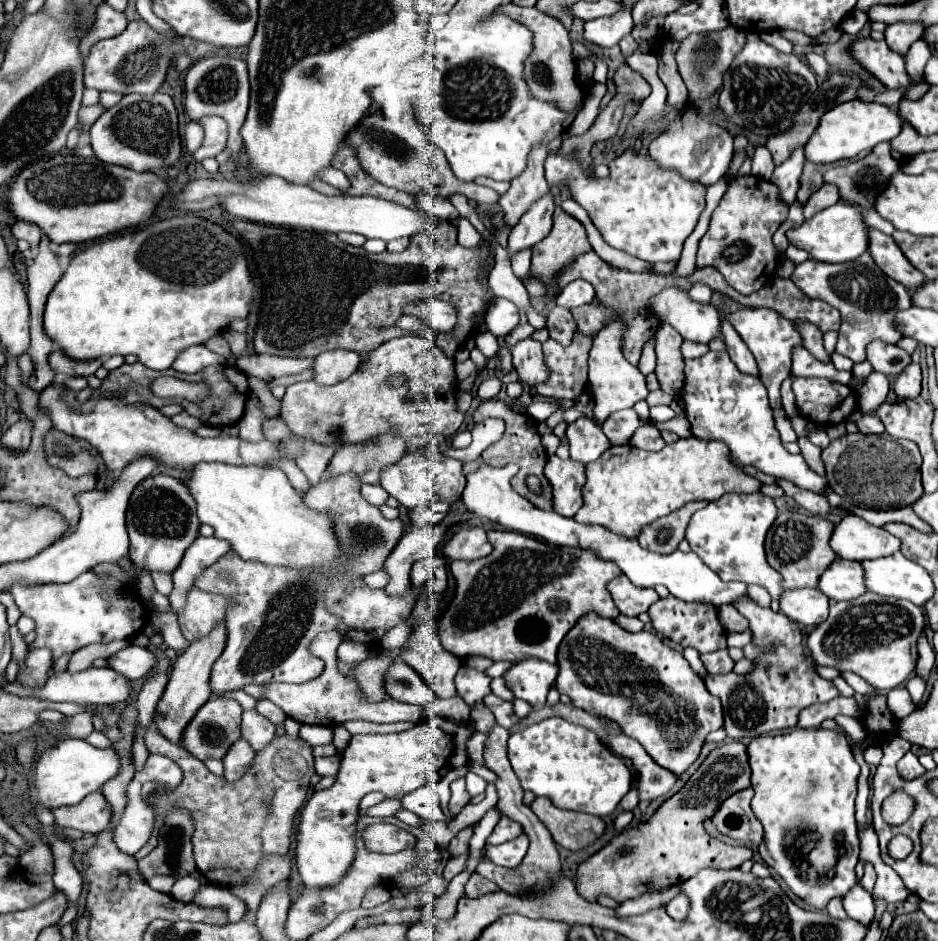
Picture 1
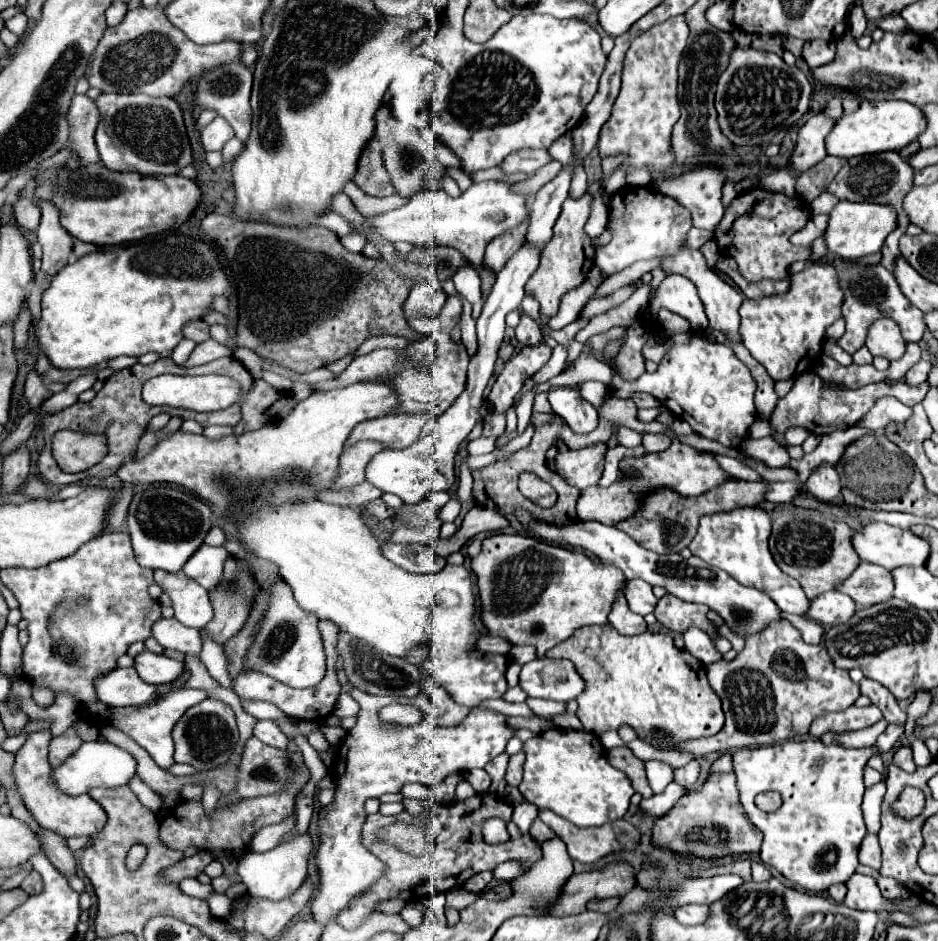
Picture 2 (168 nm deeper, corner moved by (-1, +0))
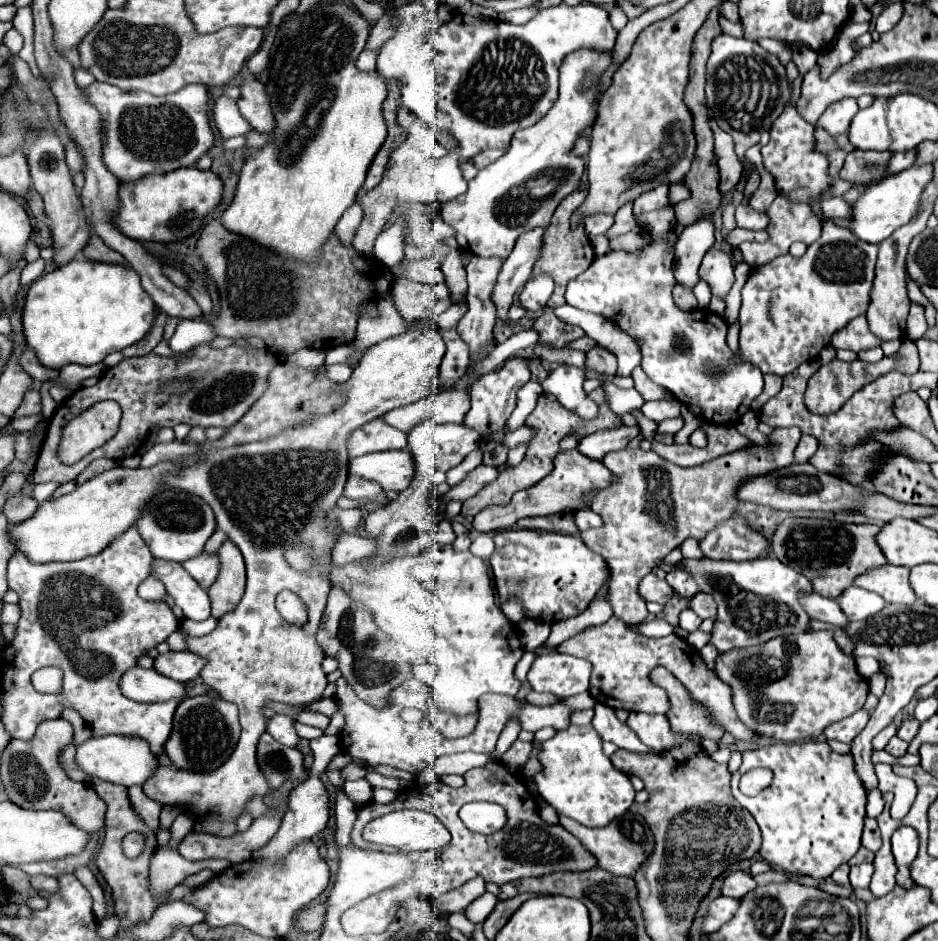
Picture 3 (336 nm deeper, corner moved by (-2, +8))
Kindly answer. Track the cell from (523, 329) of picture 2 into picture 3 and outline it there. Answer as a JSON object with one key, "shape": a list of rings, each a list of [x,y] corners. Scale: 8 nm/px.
{"shape":[[[544,272],[544,274],[532,276],[520,292],[520,304],[526,310],[542,310],[550,300],[552,290],[554,290],[554,280],[550,274]]]}

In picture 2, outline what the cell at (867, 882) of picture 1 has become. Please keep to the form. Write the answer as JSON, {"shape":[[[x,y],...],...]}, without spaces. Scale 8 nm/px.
{"shape":[[[867,834],[861,842],[861,850],[859,850],[859,862],[865,866],[871,866],[873,870],[881,868],[881,848],[877,842],[877,836]]]}

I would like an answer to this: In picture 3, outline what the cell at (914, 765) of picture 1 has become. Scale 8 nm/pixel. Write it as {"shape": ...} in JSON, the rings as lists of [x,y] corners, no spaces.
{"shape":[[[894,736],[894,738],[890,740],[890,744],[886,746],[886,752],[890,752],[892,756],[904,756],[904,754],[906,754],[906,748],[908,748],[908,742],[904,742],[904,740],[900,740],[898,736]]]}

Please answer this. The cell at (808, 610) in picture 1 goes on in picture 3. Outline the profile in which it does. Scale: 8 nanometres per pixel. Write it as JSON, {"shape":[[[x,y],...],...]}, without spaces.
{"shape":[[[850,586],[848,590],[844,590],[844,596],[840,596],[838,604],[844,608],[850,620],[866,620],[886,608],[886,600],[882,596],[858,586]]]}

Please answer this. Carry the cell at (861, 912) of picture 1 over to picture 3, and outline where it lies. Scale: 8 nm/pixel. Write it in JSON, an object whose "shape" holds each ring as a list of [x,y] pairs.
{"shape":[[[872,864],[852,866],[852,870],[850,870],[850,884],[852,884],[852,888],[868,888],[872,874],[874,874],[874,866]]]}

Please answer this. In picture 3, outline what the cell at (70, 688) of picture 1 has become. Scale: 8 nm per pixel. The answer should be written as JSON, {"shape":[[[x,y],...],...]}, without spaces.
{"shape":[[[132,668],[120,680],[120,690],[134,702],[166,702],[186,698],[186,688],[160,672],[146,668]]]}

